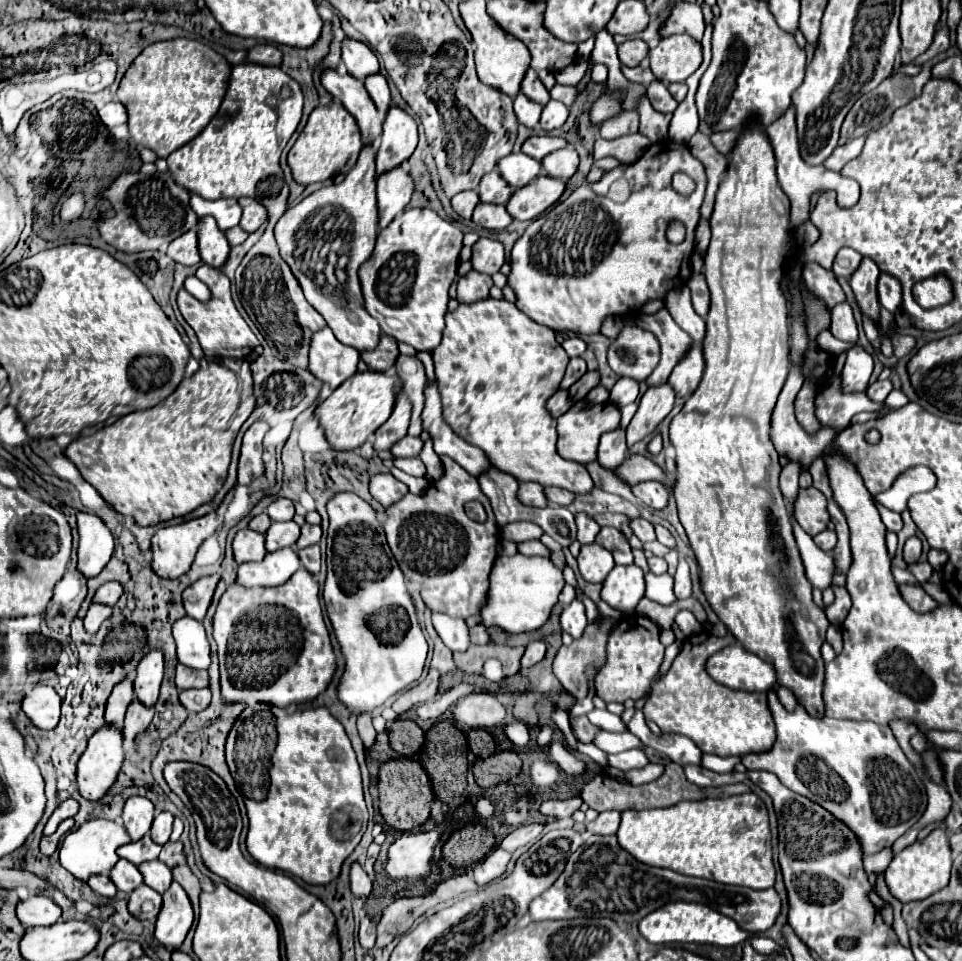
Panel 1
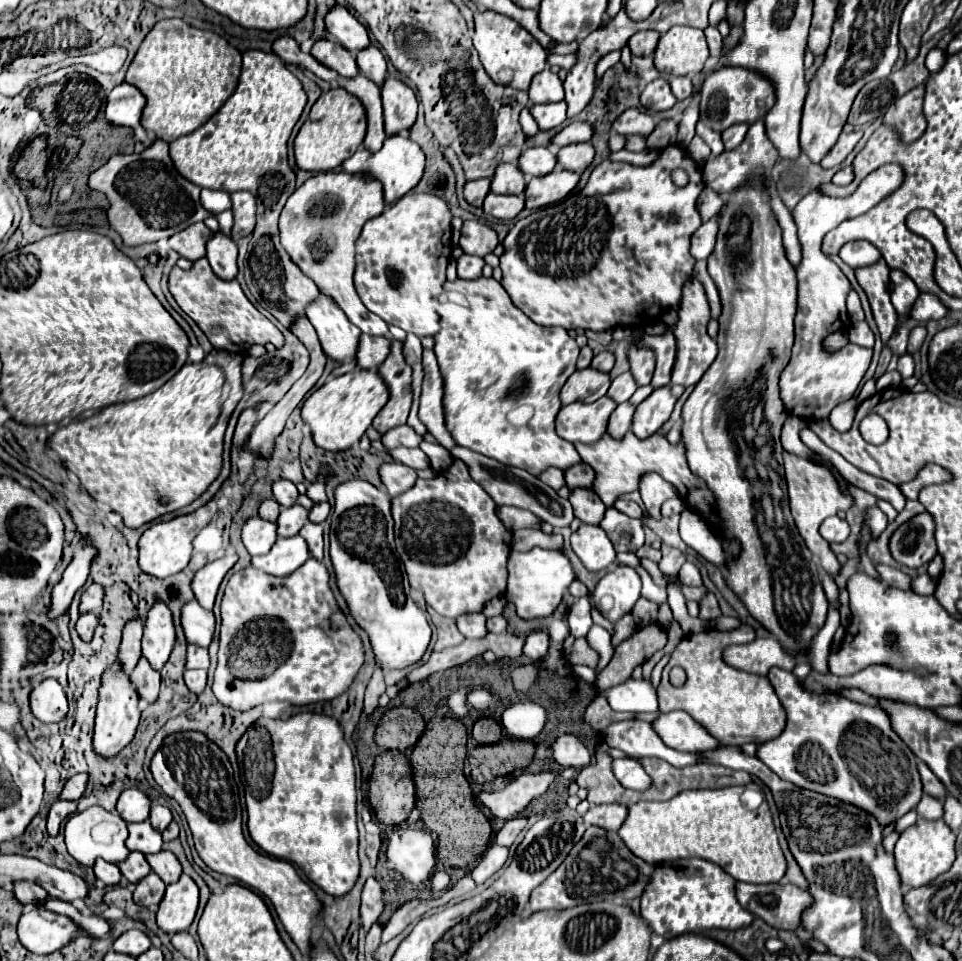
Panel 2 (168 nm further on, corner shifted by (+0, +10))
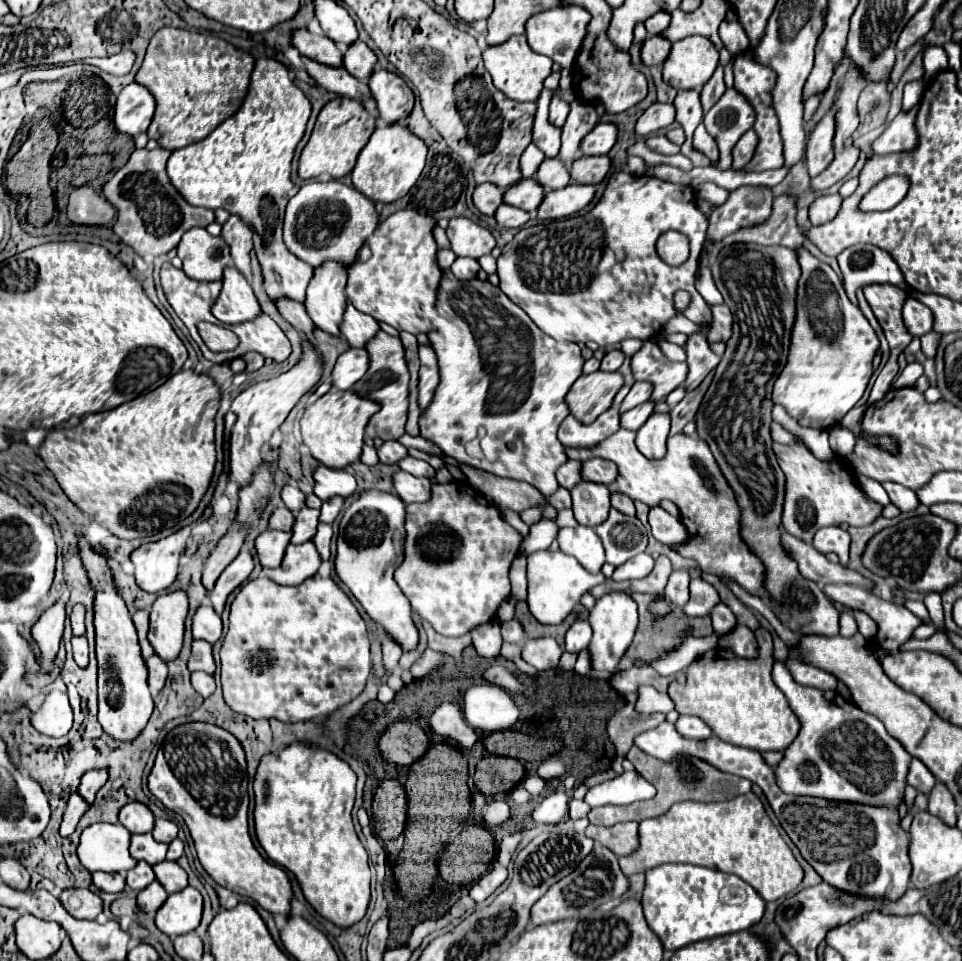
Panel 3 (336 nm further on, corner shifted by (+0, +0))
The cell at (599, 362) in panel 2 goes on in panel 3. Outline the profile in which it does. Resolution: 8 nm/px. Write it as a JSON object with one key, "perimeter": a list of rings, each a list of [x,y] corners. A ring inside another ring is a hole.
{"perimeter":[[[611,350],[611,352],[607,352],[605,358],[601,360],[601,370],[605,370],[605,372],[615,372],[615,370],[619,370],[619,366],[623,364],[623,360],[625,360],[625,354],[623,354],[621,350]]]}

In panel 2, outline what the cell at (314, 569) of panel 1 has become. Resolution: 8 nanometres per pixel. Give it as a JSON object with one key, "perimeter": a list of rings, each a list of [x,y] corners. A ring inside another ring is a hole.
{"perimeter":[[[307,522],[301,528],[299,536],[303,536],[307,540],[307,548],[309,548],[311,556],[317,560],[323,560],[323,526]]]}

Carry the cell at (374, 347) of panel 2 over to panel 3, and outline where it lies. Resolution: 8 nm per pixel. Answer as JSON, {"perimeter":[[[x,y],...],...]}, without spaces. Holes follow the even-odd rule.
{"perimeter":[[[349,348],[343,352],[331,372],[331,386],[337,390],[351,388],[365,372],[367,372],[369,360],[365,348]]]}

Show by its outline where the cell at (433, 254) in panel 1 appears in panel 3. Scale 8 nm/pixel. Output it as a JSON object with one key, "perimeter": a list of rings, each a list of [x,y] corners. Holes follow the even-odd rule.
{"perimeter":[[[399,210],[375,228],[365,242],[371,250],[371,258],[365,262],[357,258],[349,266],[347,298],[359,312],[411,334],[427,334],[433,330],[433,324],[425,318],[421,306],[435,304],[437,286],[443,276],[435,260],[437,242],[431,234],[435,224],[433,218],[419,214],[417,210]]]}

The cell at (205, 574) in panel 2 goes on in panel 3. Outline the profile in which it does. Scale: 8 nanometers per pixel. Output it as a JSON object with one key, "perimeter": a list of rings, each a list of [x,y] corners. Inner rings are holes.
{"perimeter":[[[241,550],[239,556],[223,570],[223,574],[219,576],[215,588],[209,594],[209,600],[211,600],[211,604],[213,604],[213,608],[215,608],[217,614],[223,612],[229,594],[249,578],[249,574],[253,572],[253,568],[255,568],[253,554],[247,552],[247,550]]]}

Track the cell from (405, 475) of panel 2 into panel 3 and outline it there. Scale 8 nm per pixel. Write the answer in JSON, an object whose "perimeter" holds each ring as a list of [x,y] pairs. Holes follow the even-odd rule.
{"perimeter":[[[403,470],[395,474],[395,490],[407,504],[427,502],[427,498],[431,498],[431,486],[433,482],[427,478],[417,478]]]}

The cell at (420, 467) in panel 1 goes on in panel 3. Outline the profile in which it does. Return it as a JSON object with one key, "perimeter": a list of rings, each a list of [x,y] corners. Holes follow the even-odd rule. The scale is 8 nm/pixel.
{"perimeter":[[[411,456],[403,458],[399,462],[399,468],[409,472],[409,474],[413,474],[413,476],[425,476],[425,478],[433,478],[435,476],[435,470],[425,460],[417,460],[417,458],[411,458]]]}

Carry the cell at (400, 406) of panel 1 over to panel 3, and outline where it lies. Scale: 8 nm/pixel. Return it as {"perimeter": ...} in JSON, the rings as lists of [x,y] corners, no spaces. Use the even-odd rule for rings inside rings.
{"perimeter":[[[379,330],[371,342],[365,344],[365,350],[371,358],[371,366],[367,368],[367,376],[361,378],[361,382],[355,382],[351,388],[361,398],[369,398],[381,406],[375,416],[371,416],[365,434],[369,438],[381,438],[381,440],[397,440],[405,434],[405,420],[407,420],[407,396],[409,396],[409,370],[405,364],[403,344],[399,338],[389,336],[387,332]]]}

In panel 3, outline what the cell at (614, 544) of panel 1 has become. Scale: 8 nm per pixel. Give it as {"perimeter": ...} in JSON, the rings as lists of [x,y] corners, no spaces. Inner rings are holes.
{"perimeter":[[[611,508],[609,518],[597,528],[599,538],[603,540],[607,562],[615,568],[643,552],[647,546],[647,530],[639,518],[619,514],[619,510]]]}

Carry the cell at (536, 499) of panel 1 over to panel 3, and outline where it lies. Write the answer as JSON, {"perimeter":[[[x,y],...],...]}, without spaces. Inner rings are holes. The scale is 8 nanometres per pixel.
{"perimeter":[[[567,460],[559,470],[557,470],[557,480],[563,488],[571,490],[577,482],[581,482],[581,464],[583,462],[573,462],[573,460]]]}

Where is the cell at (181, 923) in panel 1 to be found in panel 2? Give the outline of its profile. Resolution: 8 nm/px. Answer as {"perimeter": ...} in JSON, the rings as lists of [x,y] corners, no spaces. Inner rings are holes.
{"perimeter":[[[183,874],[175,884],[167,886],[167,892],[157,910],[157,926],[167,932],[183,932],[191,926],[199,904],[197,884]]]}

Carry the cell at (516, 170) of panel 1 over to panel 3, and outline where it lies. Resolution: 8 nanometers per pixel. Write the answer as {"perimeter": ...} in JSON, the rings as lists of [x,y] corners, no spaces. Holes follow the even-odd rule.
{"perimeter":[[[545,158],[537,170],[537,182],[547,190],[565,188],[571,182],[569,168],[559,158]]]}

